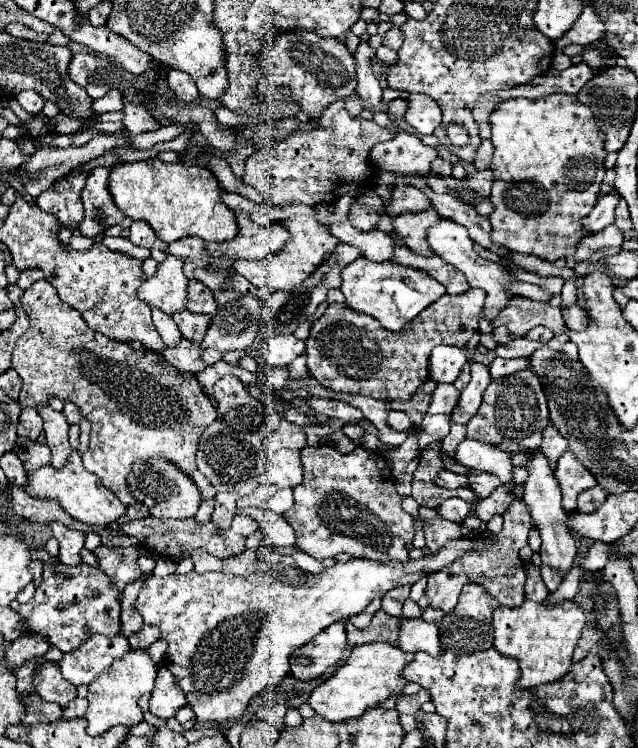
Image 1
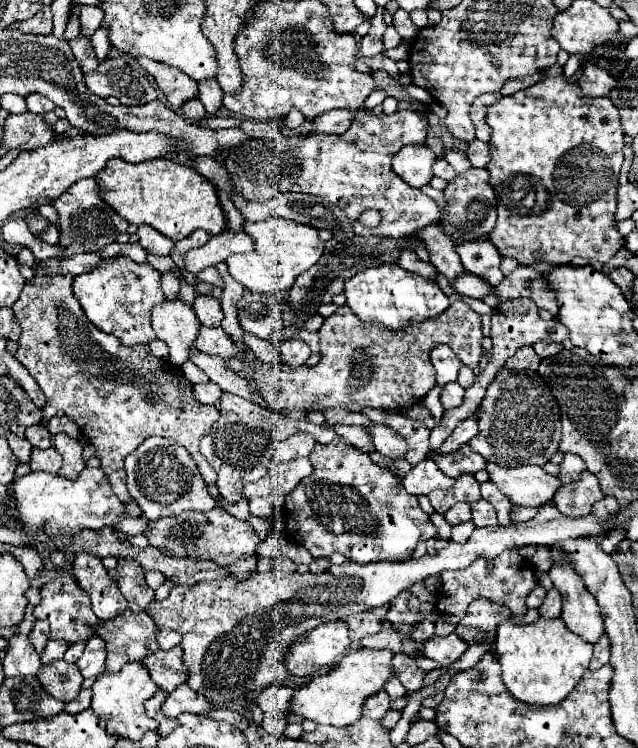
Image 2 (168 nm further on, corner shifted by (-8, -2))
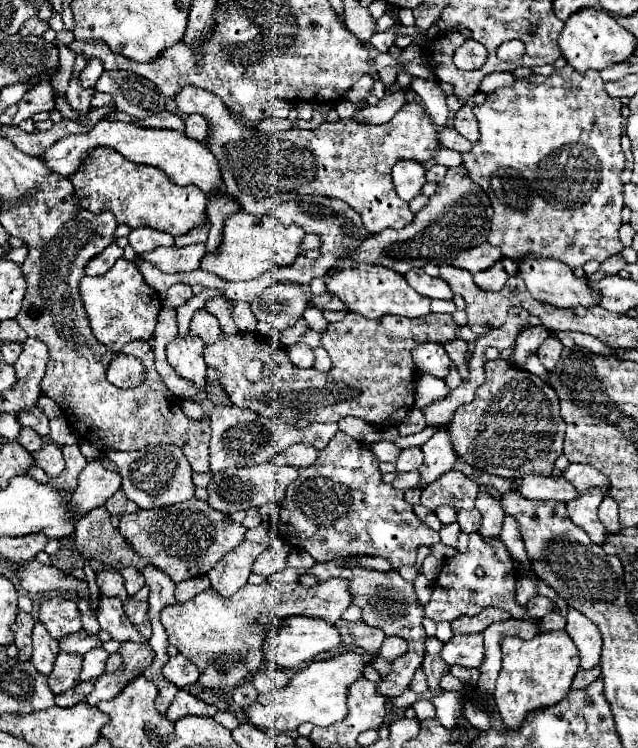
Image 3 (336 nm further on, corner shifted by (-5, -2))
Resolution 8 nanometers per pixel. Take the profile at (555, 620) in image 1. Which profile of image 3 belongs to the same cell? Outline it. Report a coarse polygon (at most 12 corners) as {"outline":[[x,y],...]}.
{"outline":[[565,630],[503,636],[493,696],[509,728],[579,672]]}

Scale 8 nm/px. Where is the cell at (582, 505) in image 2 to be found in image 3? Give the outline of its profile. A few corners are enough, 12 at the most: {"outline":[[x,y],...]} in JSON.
{"outline":[[589,488],[567,502],[571,520],[597,544],[605,526],[597,518],[601,488]]}

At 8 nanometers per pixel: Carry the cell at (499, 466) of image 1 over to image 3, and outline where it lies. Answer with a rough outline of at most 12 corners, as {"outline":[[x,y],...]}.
{"outline":[[527,474],[513,478],[529,500],[569,502],[577,490],[565,478]]}

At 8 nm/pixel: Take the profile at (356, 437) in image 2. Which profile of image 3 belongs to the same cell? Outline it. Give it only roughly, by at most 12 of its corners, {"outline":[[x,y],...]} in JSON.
{"outline":[[383,440],[369,444],[379,462],[393,462],[399,448]]}

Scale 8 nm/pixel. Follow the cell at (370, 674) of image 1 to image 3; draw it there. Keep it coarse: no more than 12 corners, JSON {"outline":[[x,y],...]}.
{"outline":[[369,656],[311,662],[283,690],[259,694],[251,724],[293,732],[349,714],[349,686]]}

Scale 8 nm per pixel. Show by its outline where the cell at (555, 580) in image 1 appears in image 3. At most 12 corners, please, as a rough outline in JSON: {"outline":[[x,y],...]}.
{"outline":[[557,612],[541,618],[539,630],[561,630],[565,618]]}

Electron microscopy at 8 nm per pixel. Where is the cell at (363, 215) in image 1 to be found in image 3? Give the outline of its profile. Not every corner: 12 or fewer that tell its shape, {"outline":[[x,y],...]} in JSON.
{"outline":[[197,86],[225,190],[247,214],[339,198],[369,234],[415,214],[393,190],[437,132],[421,104],[387,124],[257,132]]}

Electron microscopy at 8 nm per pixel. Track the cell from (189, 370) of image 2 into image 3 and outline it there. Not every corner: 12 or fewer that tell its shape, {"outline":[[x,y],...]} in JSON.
{"outline":[[217,404],[211,472],[255,466],[297,442],[325,448],[337,424],[305,428]]}

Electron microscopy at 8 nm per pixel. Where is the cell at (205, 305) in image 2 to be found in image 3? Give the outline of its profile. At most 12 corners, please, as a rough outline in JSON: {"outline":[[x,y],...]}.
{"outline":[[205,308],[193,314],[191,334],[203,342],[221,336],[217,318]]}

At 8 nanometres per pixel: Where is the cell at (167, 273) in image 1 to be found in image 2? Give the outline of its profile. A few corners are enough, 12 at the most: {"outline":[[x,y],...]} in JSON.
{"outline":[[182,300],[152,310],[152,328],[168,360],[190,360],[200,320]]}

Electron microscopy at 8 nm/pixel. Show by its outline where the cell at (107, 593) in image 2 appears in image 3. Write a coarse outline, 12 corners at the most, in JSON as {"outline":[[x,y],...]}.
{"outline":[[101,596],[95,610],[113,640],[147,642],[129,622],[119,598]]}

